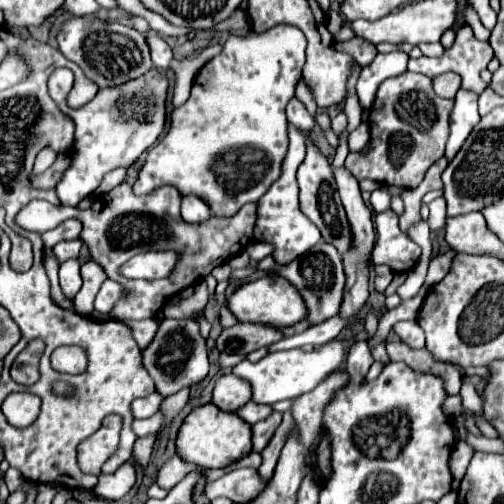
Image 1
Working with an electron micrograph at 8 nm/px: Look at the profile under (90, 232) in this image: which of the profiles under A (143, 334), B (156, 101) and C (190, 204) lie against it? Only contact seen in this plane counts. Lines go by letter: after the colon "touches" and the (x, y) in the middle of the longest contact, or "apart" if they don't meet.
A: touches (140, 320)
B: touches (68, 205)
C: touches (188, 222)

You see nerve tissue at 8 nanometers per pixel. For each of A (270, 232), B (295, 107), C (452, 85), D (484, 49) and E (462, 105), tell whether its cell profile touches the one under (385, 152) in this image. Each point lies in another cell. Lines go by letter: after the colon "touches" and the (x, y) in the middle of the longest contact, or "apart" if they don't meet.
A: apart
B: apart
C: touches (437, 93)
D: touches (419, 73)
E: touches (449, 127)

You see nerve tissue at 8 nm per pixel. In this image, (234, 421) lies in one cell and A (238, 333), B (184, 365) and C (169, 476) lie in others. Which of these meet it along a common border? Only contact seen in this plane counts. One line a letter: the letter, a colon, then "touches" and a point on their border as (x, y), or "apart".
A: apart
B: apart
C: touches (187, 460)

